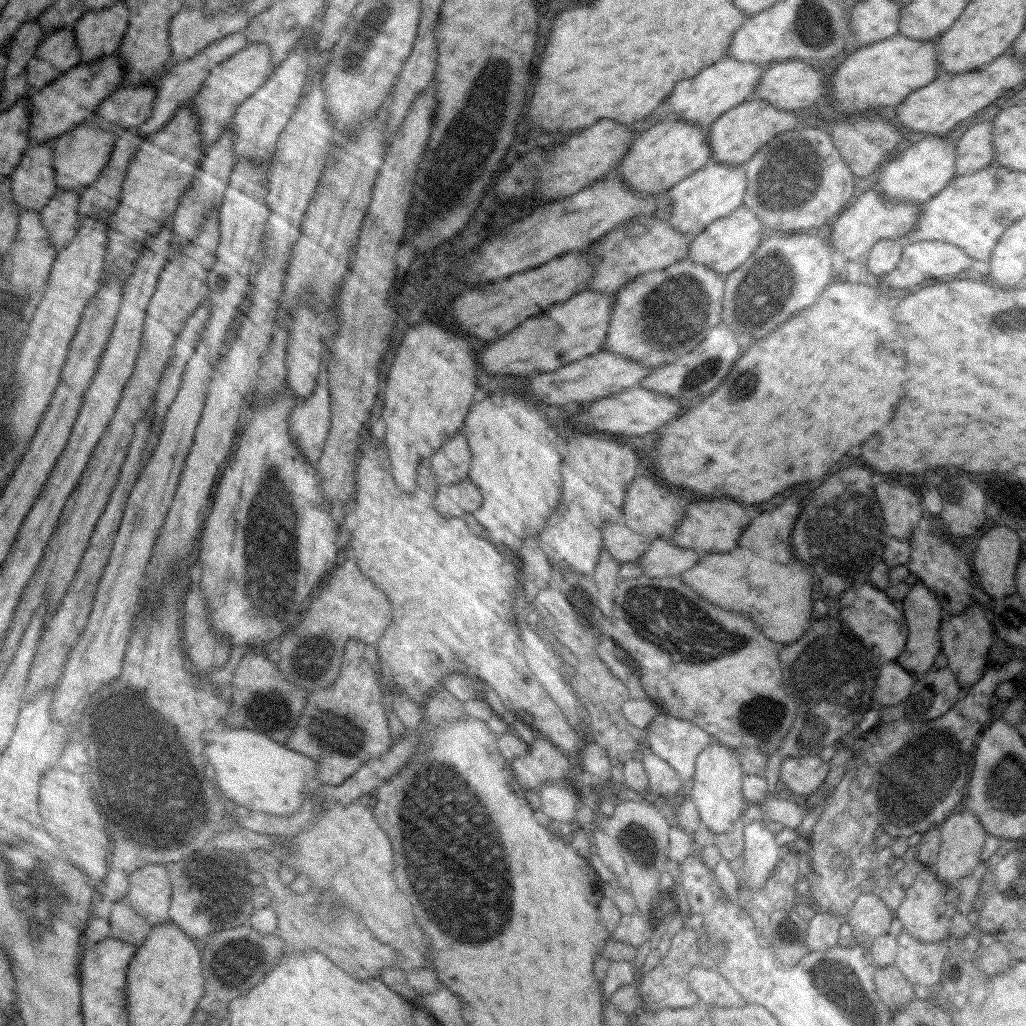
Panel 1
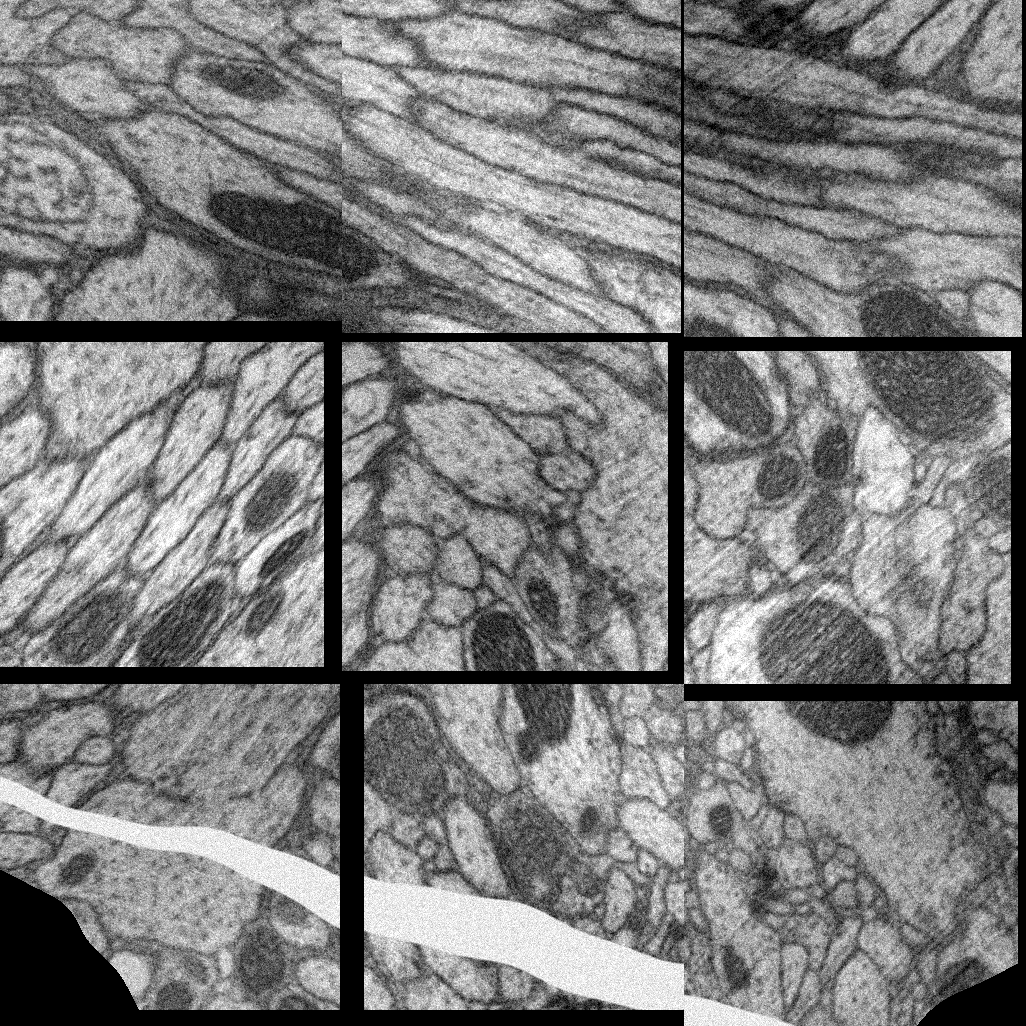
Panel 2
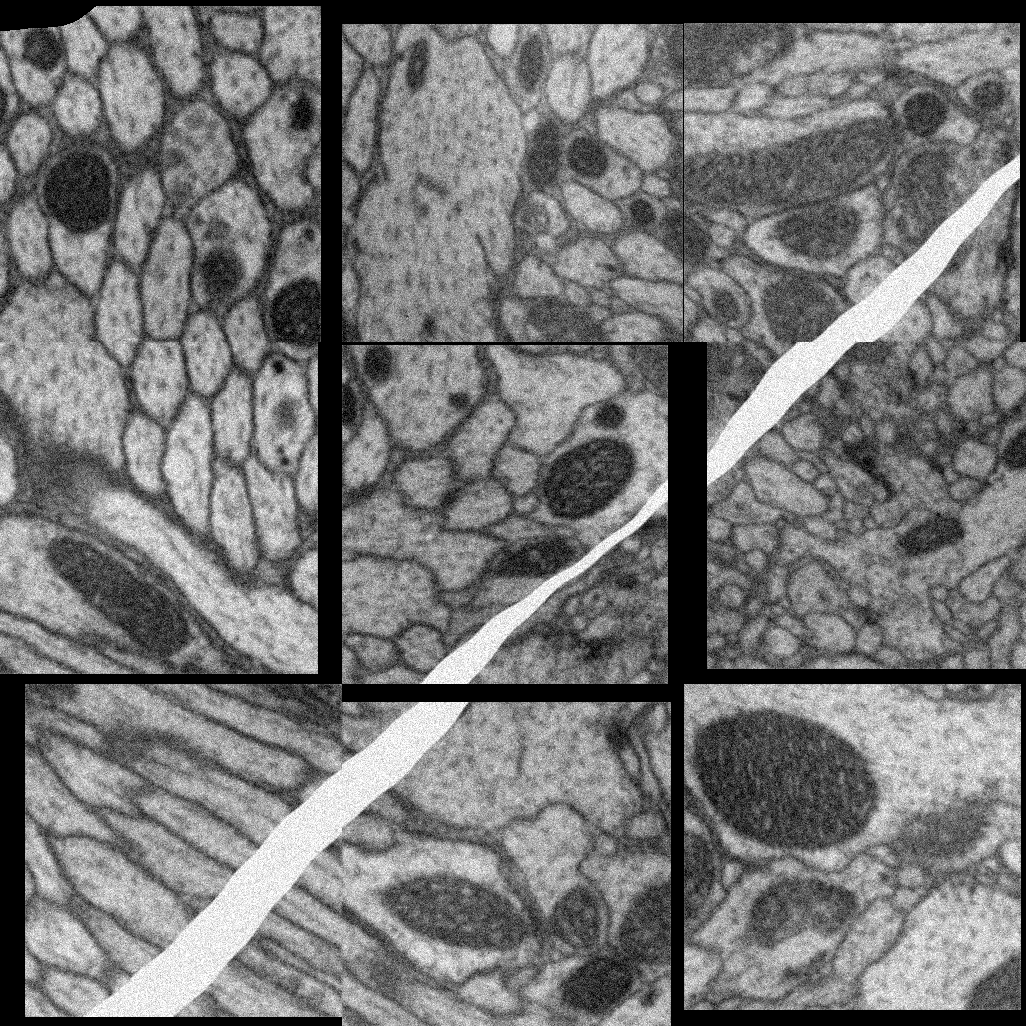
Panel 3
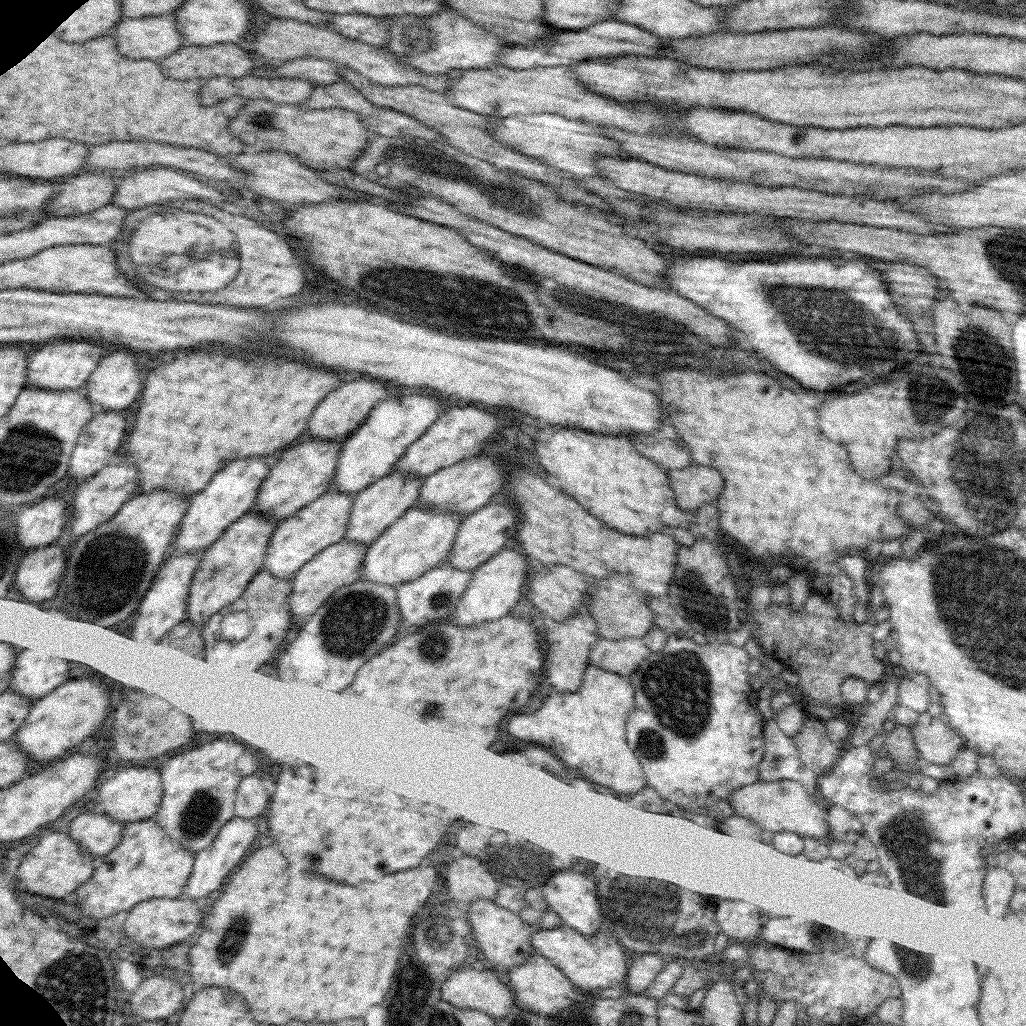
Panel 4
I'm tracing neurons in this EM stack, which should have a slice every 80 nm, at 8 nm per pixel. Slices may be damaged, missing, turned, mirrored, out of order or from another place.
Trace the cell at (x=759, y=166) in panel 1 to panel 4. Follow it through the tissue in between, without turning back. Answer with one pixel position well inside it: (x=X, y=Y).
(x=267, y=599)

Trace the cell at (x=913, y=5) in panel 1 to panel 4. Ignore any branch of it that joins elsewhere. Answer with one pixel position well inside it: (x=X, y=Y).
(x=1, y=718)

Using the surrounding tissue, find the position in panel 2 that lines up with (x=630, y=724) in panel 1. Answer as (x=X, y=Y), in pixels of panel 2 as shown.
(x=649, y=736)

